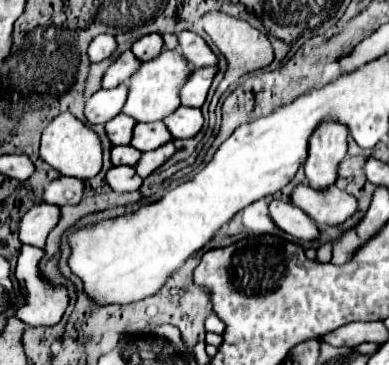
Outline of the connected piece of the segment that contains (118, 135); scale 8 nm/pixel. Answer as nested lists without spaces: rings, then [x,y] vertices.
[[[119,114],[117,118],[113,118],[111,122],[105,124],[107,136],[113,144],[129,144],[135,126],[137,126],[135,118],[127,118],[125,114]]]

